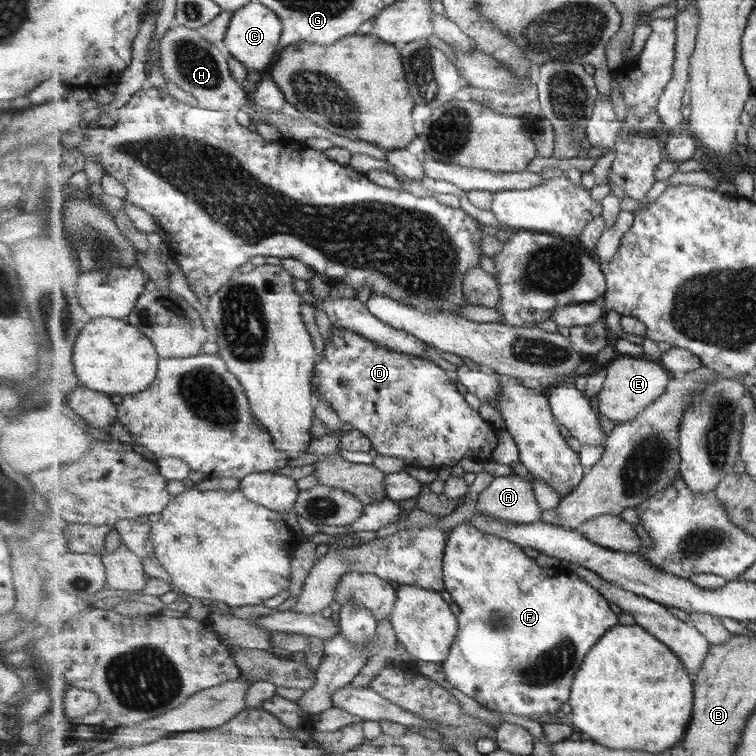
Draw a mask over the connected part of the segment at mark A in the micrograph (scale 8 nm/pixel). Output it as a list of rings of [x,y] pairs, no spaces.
[[[516,473],[496,476],[489,486],[478,494],[476,509],[486,515],[515,524],[541,521],[544,511],[535,496],[533,483]]]

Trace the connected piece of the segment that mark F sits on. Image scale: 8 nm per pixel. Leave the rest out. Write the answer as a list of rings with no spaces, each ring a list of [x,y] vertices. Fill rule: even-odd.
[[[470,522],[457,525],[448,532],[444,552],[444,581],[446,591],[461,611],[458,615],[461,630],[455,643],[451,646],[449,657],[443,664],[446,680],[451,683],[453,688],[496,712],[526,716],[534,721],[557,716],[561,706],[570,701],[574,679],[577,672],[579,672],[579,668],[581,668],[581,664],[583,664],[583,660],[585,660],[585,656],[587,656],[587,652],[601,641],[605,633],[619,625],[619,616],[611,610],[610,600],[605,598],[600,590],[585,582],[583,578],[577,576],[569,568],[563,566],[559,568],[543,567],[541,564],[537,564],[534,558],[529,558],[523,547],[517,543],[499,538],[493,534],[485,534]]]

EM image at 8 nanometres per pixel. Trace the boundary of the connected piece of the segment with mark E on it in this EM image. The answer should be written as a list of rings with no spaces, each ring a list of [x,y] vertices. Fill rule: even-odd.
[[[622,355],[607,365],[607,378],[603,390],[598,394],[600,415],[616,423],[635,420],[659,397],[667,392],[673,374],[661,363],[641,357]]]

